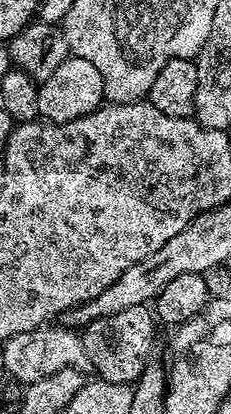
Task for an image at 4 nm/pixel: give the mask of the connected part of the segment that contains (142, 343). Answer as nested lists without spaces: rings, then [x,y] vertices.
[[[146,305],[127,307],[116,315],[96,319],[81,330],[80,336],[90,368],[101,380],[108,383],[130,385],[137,382],[139,375],[151,364],[154,353],[154,325],[156,317]]]

